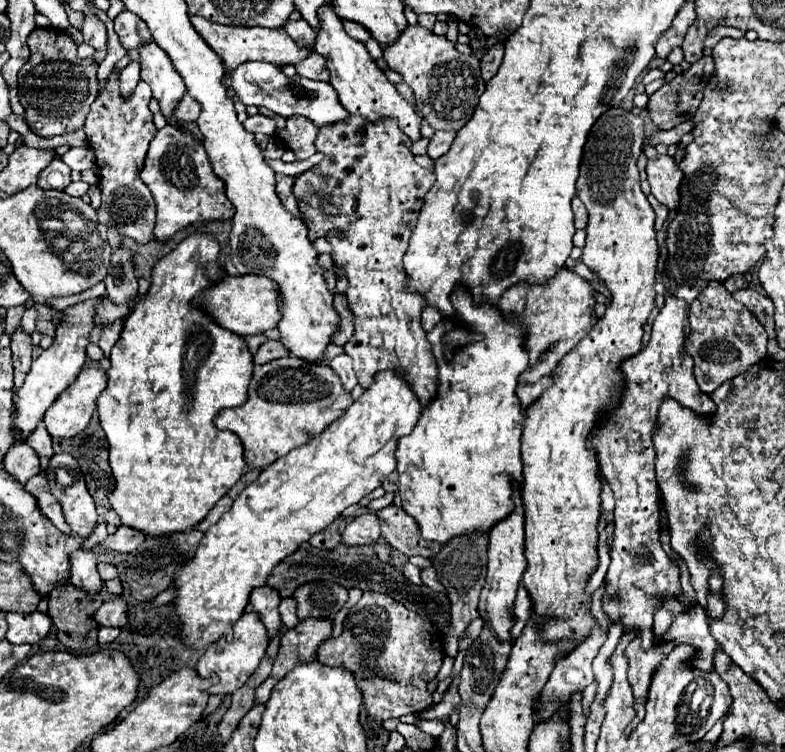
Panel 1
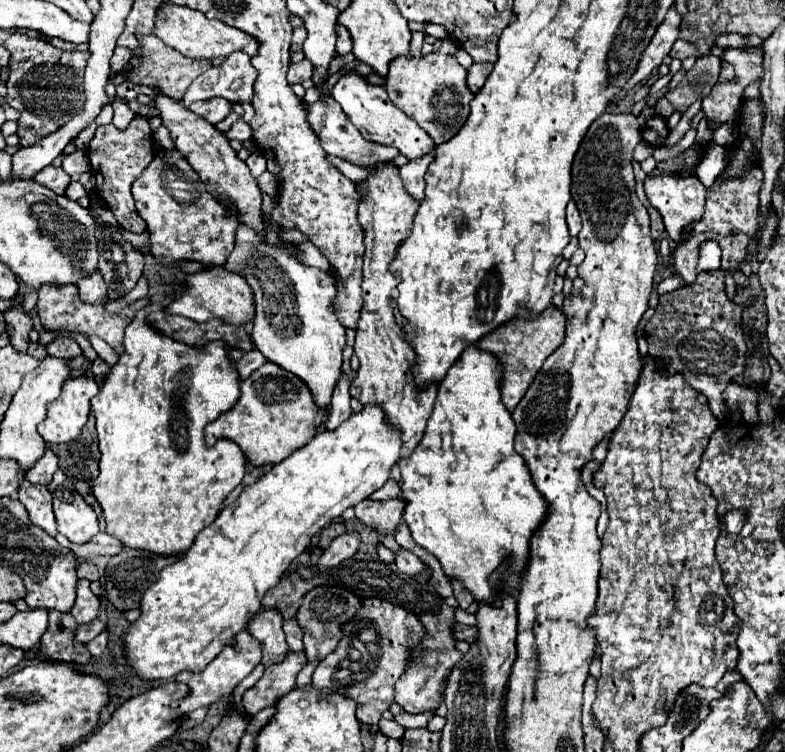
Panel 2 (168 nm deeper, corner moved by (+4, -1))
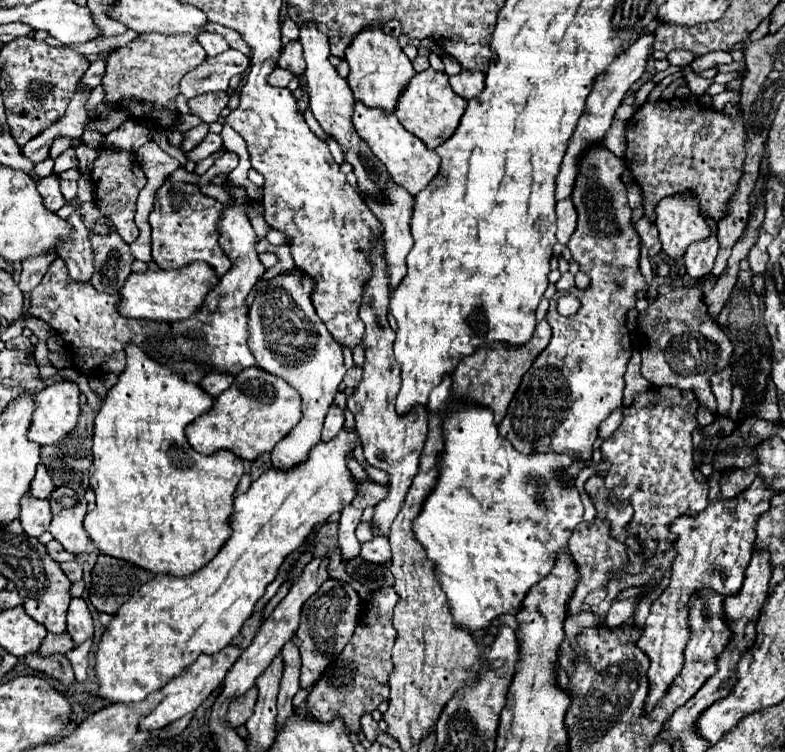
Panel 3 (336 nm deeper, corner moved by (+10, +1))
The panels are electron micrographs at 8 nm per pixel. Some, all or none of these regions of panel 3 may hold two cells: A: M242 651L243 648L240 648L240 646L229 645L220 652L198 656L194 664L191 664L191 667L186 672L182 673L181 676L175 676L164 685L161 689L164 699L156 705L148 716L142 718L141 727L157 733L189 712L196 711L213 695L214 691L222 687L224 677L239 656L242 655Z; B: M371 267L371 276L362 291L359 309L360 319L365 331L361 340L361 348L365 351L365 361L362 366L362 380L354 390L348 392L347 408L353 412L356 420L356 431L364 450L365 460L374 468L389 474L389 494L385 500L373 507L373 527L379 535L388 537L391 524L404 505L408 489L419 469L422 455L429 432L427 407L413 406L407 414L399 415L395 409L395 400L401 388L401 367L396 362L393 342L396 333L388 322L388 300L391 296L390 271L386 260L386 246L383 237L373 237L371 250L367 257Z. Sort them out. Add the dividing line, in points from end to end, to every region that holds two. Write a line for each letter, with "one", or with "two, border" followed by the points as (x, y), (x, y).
A: one
B: one

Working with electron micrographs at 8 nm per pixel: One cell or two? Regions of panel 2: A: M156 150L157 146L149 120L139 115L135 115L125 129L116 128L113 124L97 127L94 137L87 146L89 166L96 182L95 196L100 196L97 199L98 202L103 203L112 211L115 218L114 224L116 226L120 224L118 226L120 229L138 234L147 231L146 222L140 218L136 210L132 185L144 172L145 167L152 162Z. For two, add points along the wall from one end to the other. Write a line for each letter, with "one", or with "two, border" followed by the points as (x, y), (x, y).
A: one

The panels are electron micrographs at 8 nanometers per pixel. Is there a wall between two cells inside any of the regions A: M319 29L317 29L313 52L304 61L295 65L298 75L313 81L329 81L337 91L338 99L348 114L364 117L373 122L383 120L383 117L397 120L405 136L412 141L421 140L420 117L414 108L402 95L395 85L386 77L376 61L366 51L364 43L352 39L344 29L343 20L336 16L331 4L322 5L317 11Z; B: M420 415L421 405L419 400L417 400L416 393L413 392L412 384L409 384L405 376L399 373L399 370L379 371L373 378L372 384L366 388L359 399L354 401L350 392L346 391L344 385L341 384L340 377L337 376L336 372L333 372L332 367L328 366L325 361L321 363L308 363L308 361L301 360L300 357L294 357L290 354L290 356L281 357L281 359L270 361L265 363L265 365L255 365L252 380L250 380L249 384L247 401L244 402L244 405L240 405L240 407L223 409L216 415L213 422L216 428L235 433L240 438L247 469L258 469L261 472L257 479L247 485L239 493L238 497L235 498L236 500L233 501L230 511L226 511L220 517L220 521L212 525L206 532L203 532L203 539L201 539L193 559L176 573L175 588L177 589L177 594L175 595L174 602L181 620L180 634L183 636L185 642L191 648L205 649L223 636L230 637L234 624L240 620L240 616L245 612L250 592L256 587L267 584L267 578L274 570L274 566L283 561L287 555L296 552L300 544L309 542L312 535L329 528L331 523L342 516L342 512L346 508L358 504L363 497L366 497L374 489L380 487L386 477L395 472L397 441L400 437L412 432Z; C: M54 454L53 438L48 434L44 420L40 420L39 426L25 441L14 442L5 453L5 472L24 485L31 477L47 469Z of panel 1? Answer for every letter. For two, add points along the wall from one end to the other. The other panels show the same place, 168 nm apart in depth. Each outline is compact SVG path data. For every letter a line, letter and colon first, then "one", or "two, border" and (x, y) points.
A: two, border (313, 51), (315, 50), (324, 58), (329, 80)
B: two, border (354, 401), (321, 432), (312, 435), (303, 444), (295, 446), (261, 470)
C: two, border (23, 441), (39, 457), (39, 465), (42, 470)

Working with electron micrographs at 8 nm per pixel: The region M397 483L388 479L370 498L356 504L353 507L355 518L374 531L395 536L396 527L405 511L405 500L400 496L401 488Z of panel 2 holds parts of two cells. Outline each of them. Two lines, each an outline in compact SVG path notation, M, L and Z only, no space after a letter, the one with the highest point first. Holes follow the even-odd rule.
M388 479L386 484L376 492L373 492L370 496L371 500L384 501L389 498L397 498L401 495L401 488L397 484L398 482L393 479Z
M399 496L384 501L367 498L353 507L356 519L372 530L395 536L398 523L405 511L405 500Z

